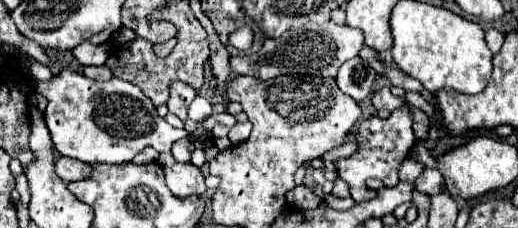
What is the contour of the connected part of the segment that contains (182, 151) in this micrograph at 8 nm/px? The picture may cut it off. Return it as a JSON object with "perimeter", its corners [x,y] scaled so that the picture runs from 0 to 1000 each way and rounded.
{"perimeter":[[[357,605],[357,614],[342,614],[338,632],[334,632],[334,693],[342,702],[342,711],[365,711],[369,702],[369,667],[373,667],[373,632],[369,632],[369,614],[365,605]]]}

